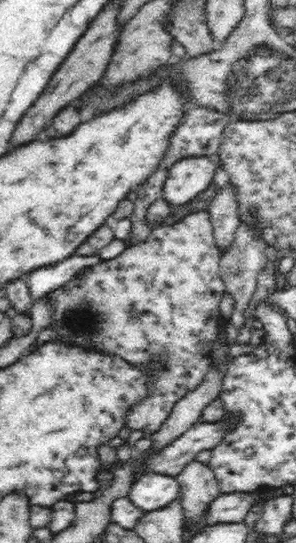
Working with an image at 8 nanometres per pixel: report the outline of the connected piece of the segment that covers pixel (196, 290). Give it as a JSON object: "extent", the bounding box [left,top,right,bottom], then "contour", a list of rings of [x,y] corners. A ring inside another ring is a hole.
{"extent":[45,211,227,433],"contour":[[[208,211],[190,213],[172,225],[155,226],[145,242],[126,247],[120,256],[112,260],[102,260],[87,267],[81,275],[45,296],[54,309],[50,324],[57,328],[59,338],[83,348],[99,346],[105,352],[116,354],[142,368],[147,368],[145,364],[149,360],[166,360],[166,369],[152,378],[150,395],[126,412],[125,425],[129,428],[156,433],[175,403],[199,386],[208,373],[211,367],[209,356],[221,318],[219,303],[227,292],[220,274],[221,256],[219,248],[213,244],[213,227]]]}

